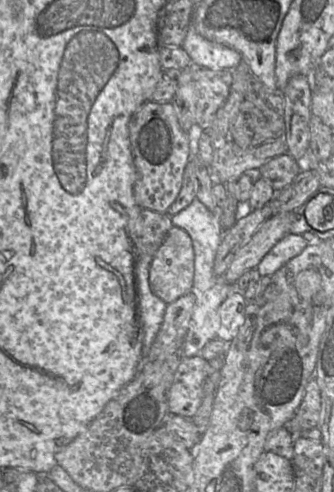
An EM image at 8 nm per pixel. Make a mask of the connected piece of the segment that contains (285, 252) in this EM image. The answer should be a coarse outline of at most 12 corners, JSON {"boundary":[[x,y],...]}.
{"boundary":[[289,232],[263,257],[256,269],[272,276],[307,245]]}

